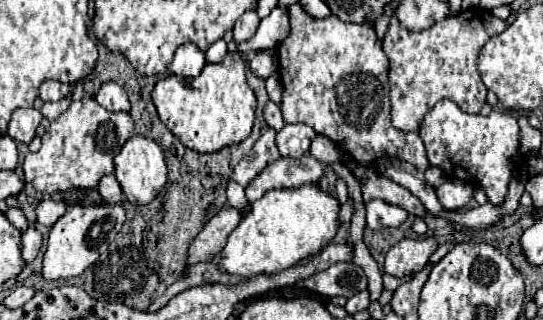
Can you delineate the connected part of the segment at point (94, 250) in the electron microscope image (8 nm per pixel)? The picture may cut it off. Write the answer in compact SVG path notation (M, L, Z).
M74 205L52 225L44 261L42 261L42 277L46 281L58 281L58 279L70 279L70 277L84 273L98 259L98 255L104 253L108 245L114 241L114 237L122 229L124 219L126 219L126 211L122 205L116 205L116 207L112 205L100 205L100 207Z

